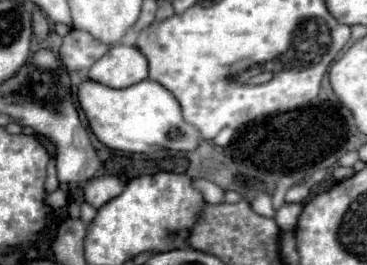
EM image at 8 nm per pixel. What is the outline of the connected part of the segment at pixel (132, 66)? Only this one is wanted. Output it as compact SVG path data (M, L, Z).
M114 45L88 69L86 77L106 87L124 89L148 77L148 61L136 47Z

